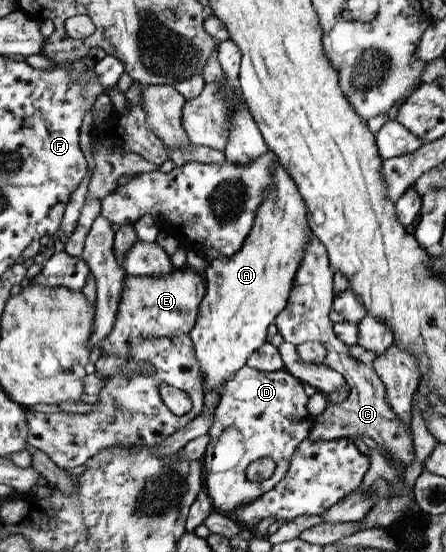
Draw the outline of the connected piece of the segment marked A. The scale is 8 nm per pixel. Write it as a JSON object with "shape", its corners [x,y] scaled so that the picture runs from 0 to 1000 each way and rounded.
{"shape":[[[623,292],[614,321],[614,335],[601,342],[581,375],[543,453],[516,467],[464,475],[457,498],[466,531],[448,553],[437,592],[422,603],[457,678],[457,708],[484,708],[498,716],[502,697],[527,685],[527,676],[554,661],[561,643],[601,618],[601,592],[617,585],[619,574],[650,545],[673,475],[697,437],[686,362],[652,312]]]}

